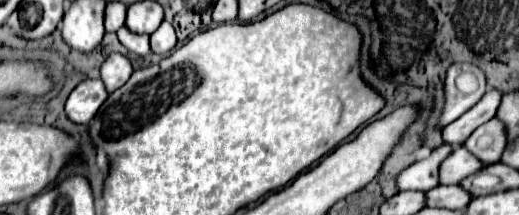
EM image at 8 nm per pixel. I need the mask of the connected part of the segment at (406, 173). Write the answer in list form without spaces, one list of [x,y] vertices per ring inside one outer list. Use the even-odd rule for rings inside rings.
[[[440,145],[432,149],[432,153],[406,167],[398,177],[396,177],[396,189],[398,191],[428,191],[430,187],[438,185],[438,167],[440,161],[446,159],[446,155],[452,151],[450,145]]]

